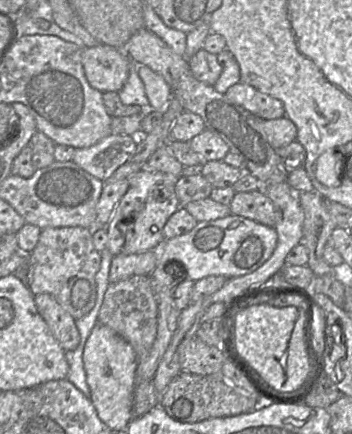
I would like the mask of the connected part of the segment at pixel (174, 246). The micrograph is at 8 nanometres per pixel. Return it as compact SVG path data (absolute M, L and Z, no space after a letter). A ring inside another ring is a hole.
M229 214L221 219L198 222L188 233L164 239L153 251L157 251L157 266L173 266L177 268L177 278L178 270L181 270L181 278L187 277L196 282L209 276L230 278L252 273L271 257L276 245L277 232L274 227Z

